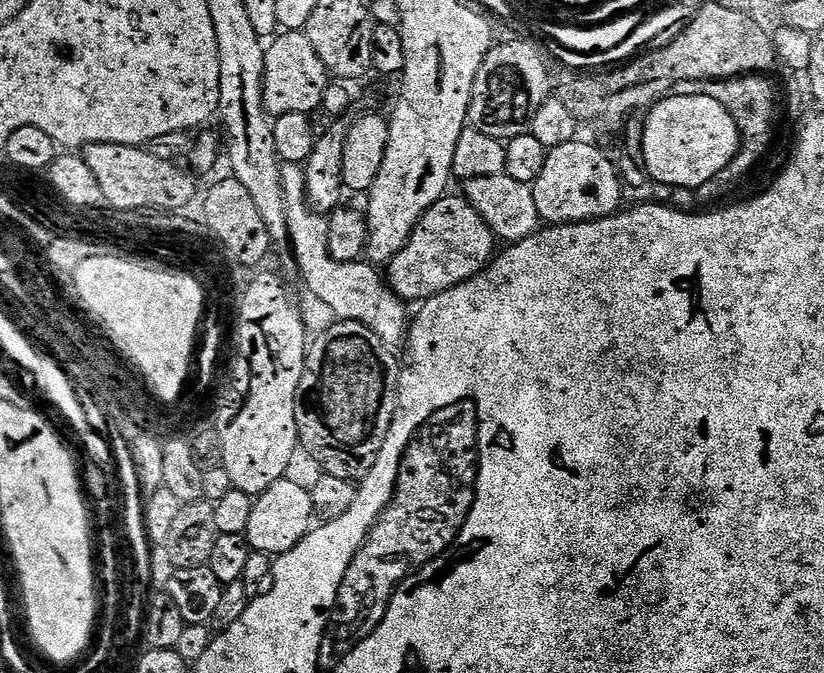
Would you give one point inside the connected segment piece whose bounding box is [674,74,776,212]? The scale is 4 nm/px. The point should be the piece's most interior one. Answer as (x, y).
(747, 99)

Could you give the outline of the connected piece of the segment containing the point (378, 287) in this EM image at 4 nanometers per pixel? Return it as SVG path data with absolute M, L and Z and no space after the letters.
M287 164L281 167L281 186L284 191L285 218L288 220L288 243L290 251L296 255L296 264L300 267L300 276L304 279L304 284L321 300L322 303L328 304L330 311L336 315L337 321L353 320L370 330L380 339L381 345L386 349L396 348L405 343L406 333L410 327L410 312L406 309L405 301L400 299L391 286L388 285L387 279L380 276L375 267L368 262L340 262L335 260L328 249L328 221L329 217L323 212L316 211L308 203L308 191L304 186L304 169L300 164Z

